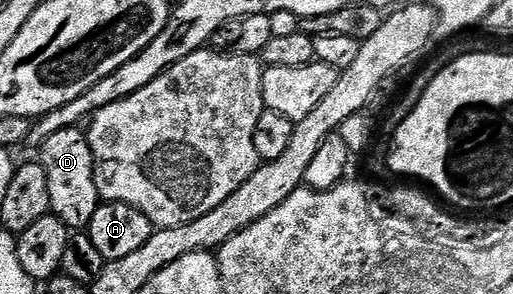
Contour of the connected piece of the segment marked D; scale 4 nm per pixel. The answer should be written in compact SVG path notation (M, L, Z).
M79 126L57 130L57 134L45 138L43 145L37 149L37 160L49 177L49 202L53 215L65 222L68 229L86 229L101 203L95 181L95 159L86 131Z

